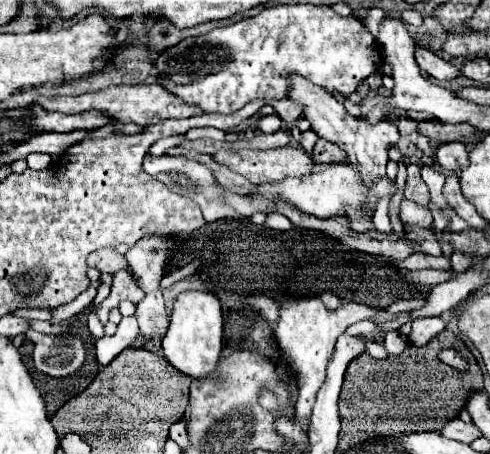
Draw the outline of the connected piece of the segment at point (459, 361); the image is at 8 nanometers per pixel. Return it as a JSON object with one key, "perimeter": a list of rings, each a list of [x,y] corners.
{"perimeter":[[[441,349],[437,353],[439,361],[453,367],[453,369],[459,369],[459,371],[467,371],[467,359],[457,351],[457,349]]]}

